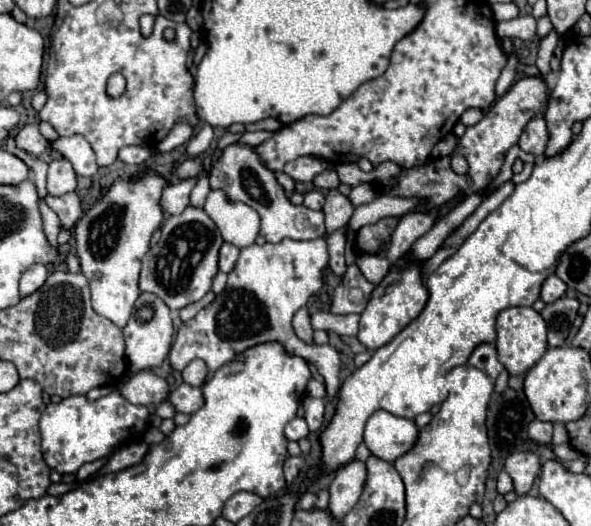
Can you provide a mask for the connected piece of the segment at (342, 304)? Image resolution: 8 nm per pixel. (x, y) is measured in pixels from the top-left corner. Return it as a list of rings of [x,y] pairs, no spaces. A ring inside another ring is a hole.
[[[356,264],[348,266],[342,282],[334,290],[330,312],[332,314],[354,314],[354,312],[360,314],[366,308],[372,290],[374,290],[374,284],[370,284],[362,276],[358,266]]]

